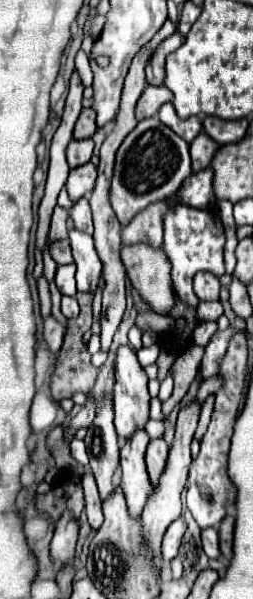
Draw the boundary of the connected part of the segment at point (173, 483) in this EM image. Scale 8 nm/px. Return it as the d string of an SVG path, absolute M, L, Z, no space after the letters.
M191 402L185 410L179 412L179 418L177 418L177 426L175 426L175 438L173 438L173 446L169 450L169 456L167 456L167 464L165 464L165 470L157 482L157 486L153 486L153 492L143 508L143 532L145 532L145 538L149 542L149 546L153 548L153 554L155 554L155 562L159 566L159 570L163 568L161 564L161 554L159 554L159 548L161 548L161 538L165 534L165 530L169 528L171 522L175 522L181 514L181 490L185 488L185 480L187 480L187 470L189 470L189 464L191 464L191 440L193 440L193 434L195 434L195 428L197 428L197 420L199 420L199 406L195 402Z

